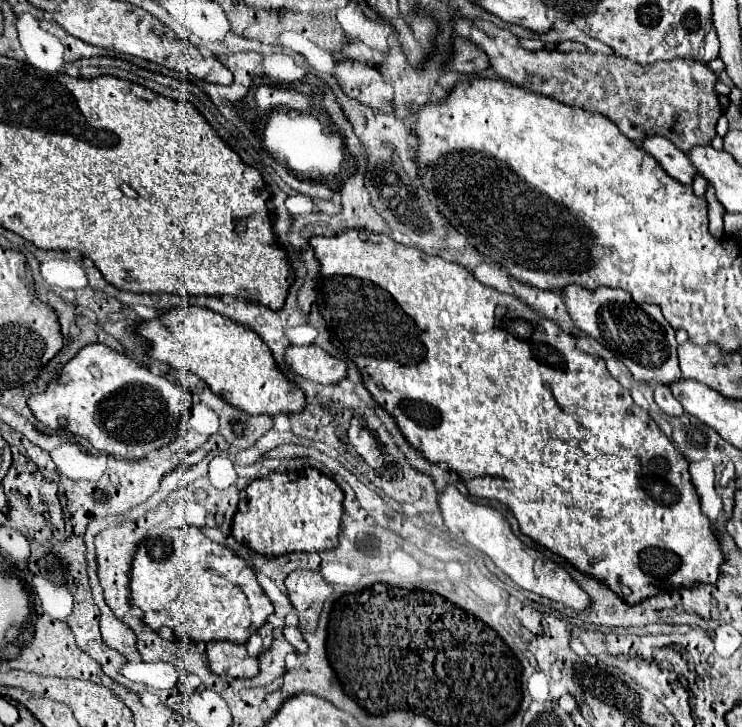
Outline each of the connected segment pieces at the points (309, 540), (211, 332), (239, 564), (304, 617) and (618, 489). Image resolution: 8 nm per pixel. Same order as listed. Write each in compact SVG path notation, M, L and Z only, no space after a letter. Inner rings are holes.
M305 467L295 473L269 473L245 489L245 499L239 501L233 519L233 537L263 555L335 549L339 543L341 515L341 487L315 467Z
M205 307L171 309L157 319L143 321L137 329L151 341L149 355L177 369L191 369L213 393L231 401L231 405L255 415L301 413L307 405L303 389L289 381L277 367L271 349L251 329Z
M179 527L179 529L169 529L165 531L163 537L147 537L139 543L137 547L137 555L133 559L133 569L131 569L131 595L133 595L133 605L137 605L139 609L143 609L143 621L153 629L161 629L161 627L169 627L174 637L182 639L189 637L193 641L233 641L233 643L245 643L265 621L267 617L273 613L273 603L269 601L269 597L265 595L263 587L257 583L255 579L255 569L249 567L241 557L237 557L229 547L221 545L221 543L213 543L209 541L197 527Z
M295 569L285 579L285 585L293 607L299 611L299 629L303 633L313 633L317 629L323 603L331 595L333 587L319 571L313 569Z
M351 229L337 237L313 237L311 247L315 249L315 255L321 263L317 309L327 321L333 345L341 353L345 353L347 361L353 361L359 367L363 383L371 391L375 401L395 417L407 441L411 441L415 449L421 449L427 461L447 463L447 467L461 477L471 495L505 503L513 511L521 531L527 537L531 537L535 543L543 545L551 553L567 559L581 573L593 573L597 581L603 581L603 585L607 585L629 605L637 605L657 593L677 591L683 587L693 587L697 583L717 583L721 573L719 567L725 557L721 551L721 543L711 529L711 521L701 511L701 499L689 477L689 461L675 449L673 441L665 437L653 417L633 401L631 393L609 375L601 357L593 357L581 351L575 343L575 337L565 333L555 321L533 313L517 297L479 283L465 267L443 261L435 255L425 255L417 247L401 245L389 235ZM591 559L599 561L591 567Z

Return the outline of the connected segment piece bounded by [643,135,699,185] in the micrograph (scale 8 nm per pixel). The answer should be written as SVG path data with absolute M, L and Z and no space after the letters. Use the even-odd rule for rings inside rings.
M659 135L647 137L647 139L643 141L643 149L659 161L659 165L667 171L667 175L671 175L673 179L677 179L677 181L683 183L683 185L691 185L691 183L693 183L693 177L699 173L699 171L691 165L689 157L687 157L681 149L677 149L677 147L675 147L669 139L665 139L665 137L659 137Z

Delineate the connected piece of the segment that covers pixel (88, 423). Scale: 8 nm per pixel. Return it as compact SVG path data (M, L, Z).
M91 343L61 367L61 373L43 393L31 395L27 405L45 427L63 427L65 431L87 437L105 455L143 459L149 451L175 439L181 417L191 405L191 393L179 383L153 375L127 355L103 343Z

